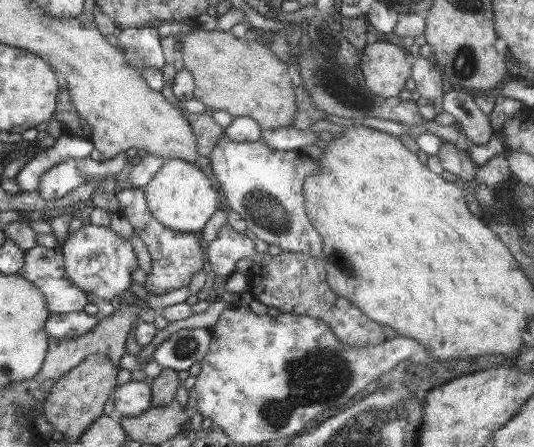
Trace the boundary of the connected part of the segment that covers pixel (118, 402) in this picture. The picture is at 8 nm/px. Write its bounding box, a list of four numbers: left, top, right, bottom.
[113,381,151,416]

